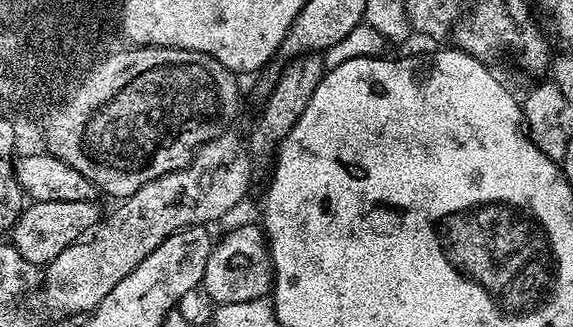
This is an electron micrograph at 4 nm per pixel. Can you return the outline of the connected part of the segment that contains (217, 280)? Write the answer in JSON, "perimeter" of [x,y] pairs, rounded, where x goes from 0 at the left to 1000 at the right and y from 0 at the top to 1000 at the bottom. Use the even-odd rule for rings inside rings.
{"perimeter":[[[450,685],[419,688],[398,709],[358,783],[353,890],[387,936],[462,911],[480,869],[480,829],[468,771],[466,722]]]}

